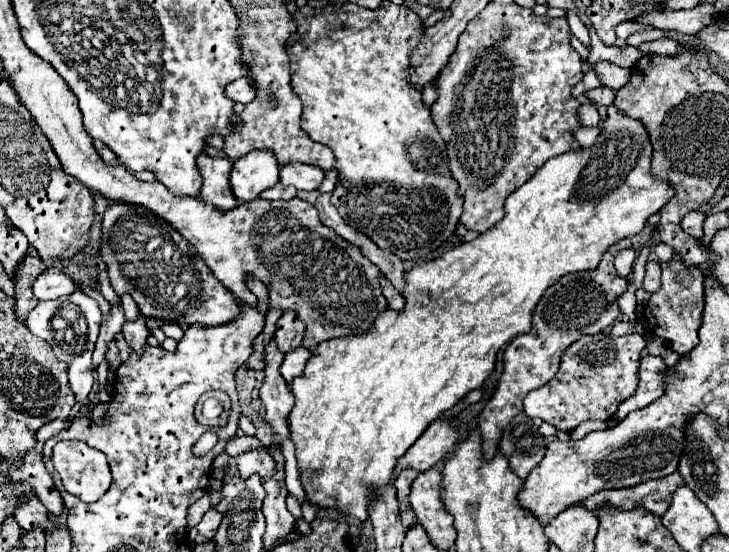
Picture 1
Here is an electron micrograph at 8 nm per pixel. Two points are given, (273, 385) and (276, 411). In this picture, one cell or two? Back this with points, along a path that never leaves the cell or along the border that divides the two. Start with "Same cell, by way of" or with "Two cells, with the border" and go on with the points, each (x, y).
Same cell, by way of (267, 397)

